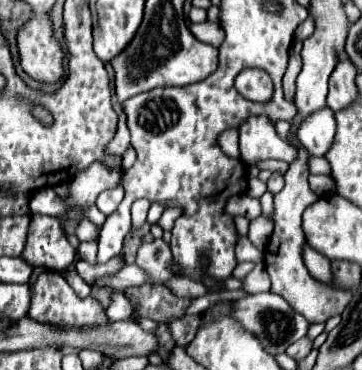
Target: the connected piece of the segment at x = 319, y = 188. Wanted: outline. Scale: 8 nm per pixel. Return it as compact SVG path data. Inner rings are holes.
M309 176L309 188L317 196L325 196L325 194L331 194L335 190L335 184L329 176Z

